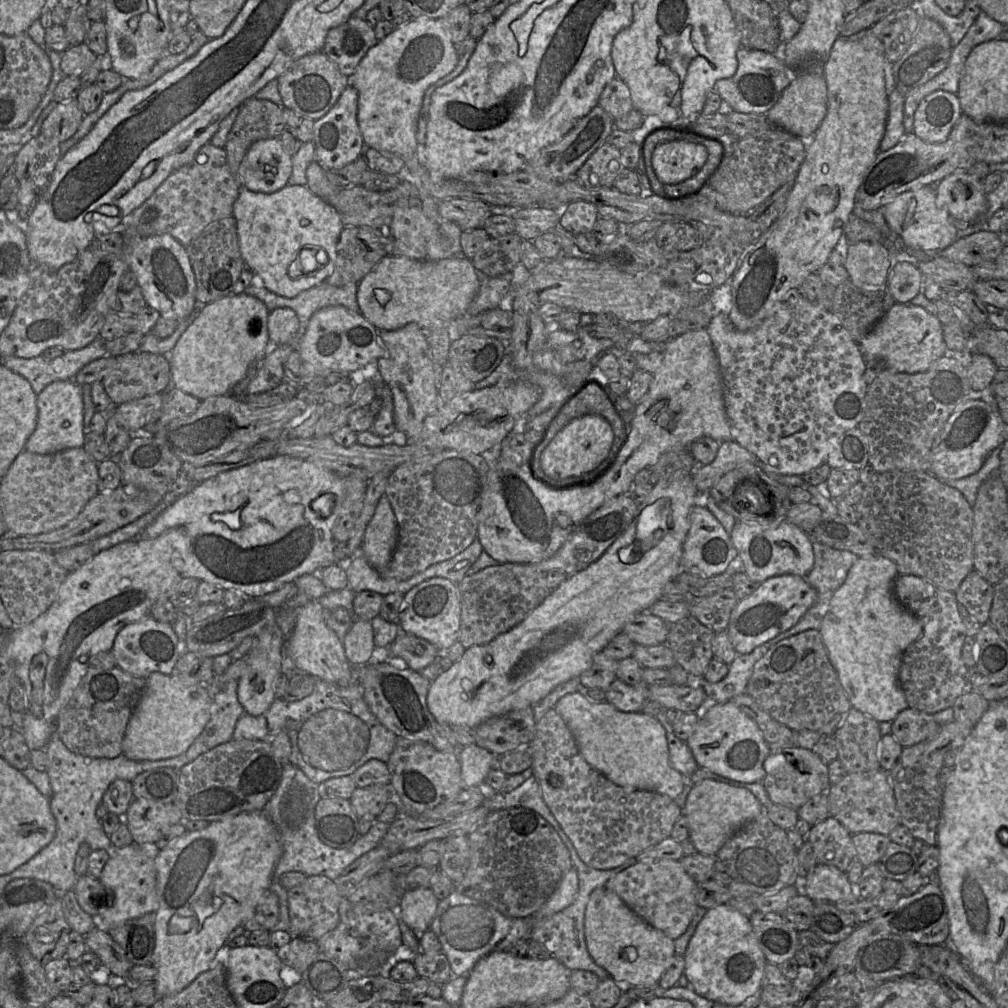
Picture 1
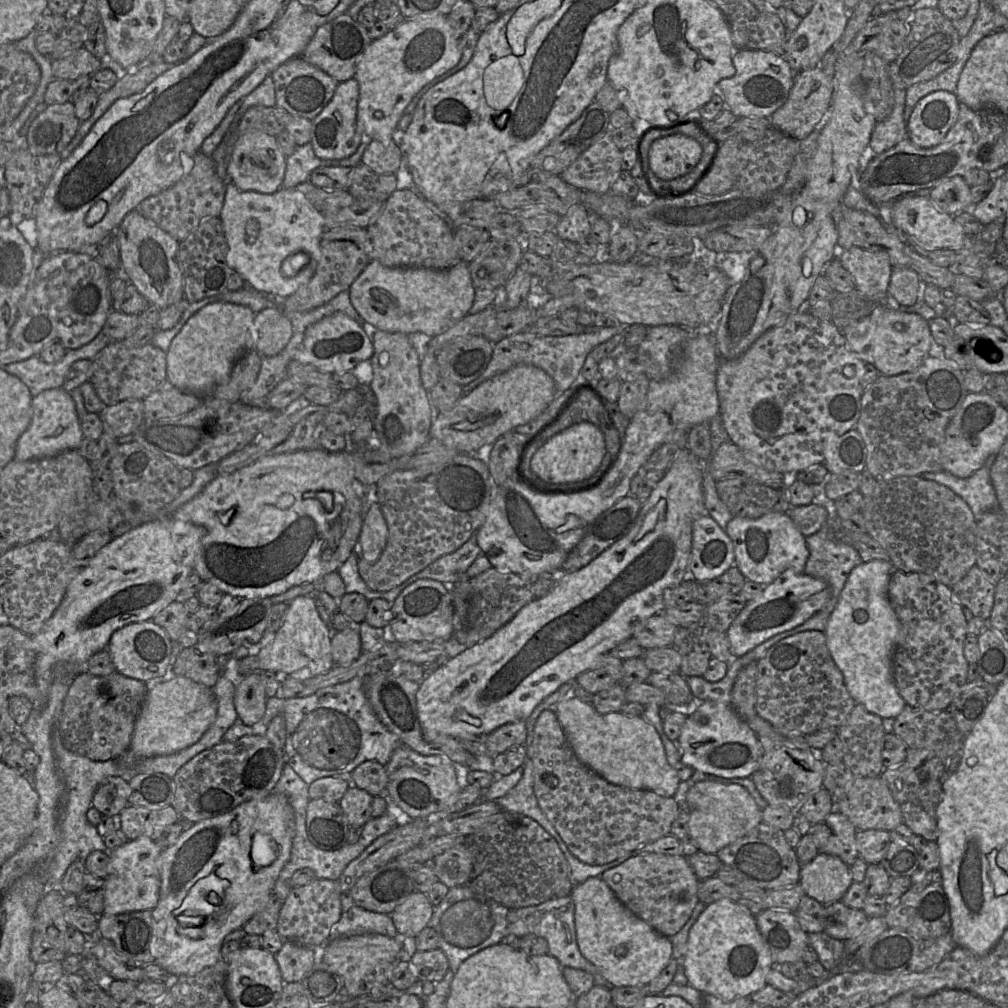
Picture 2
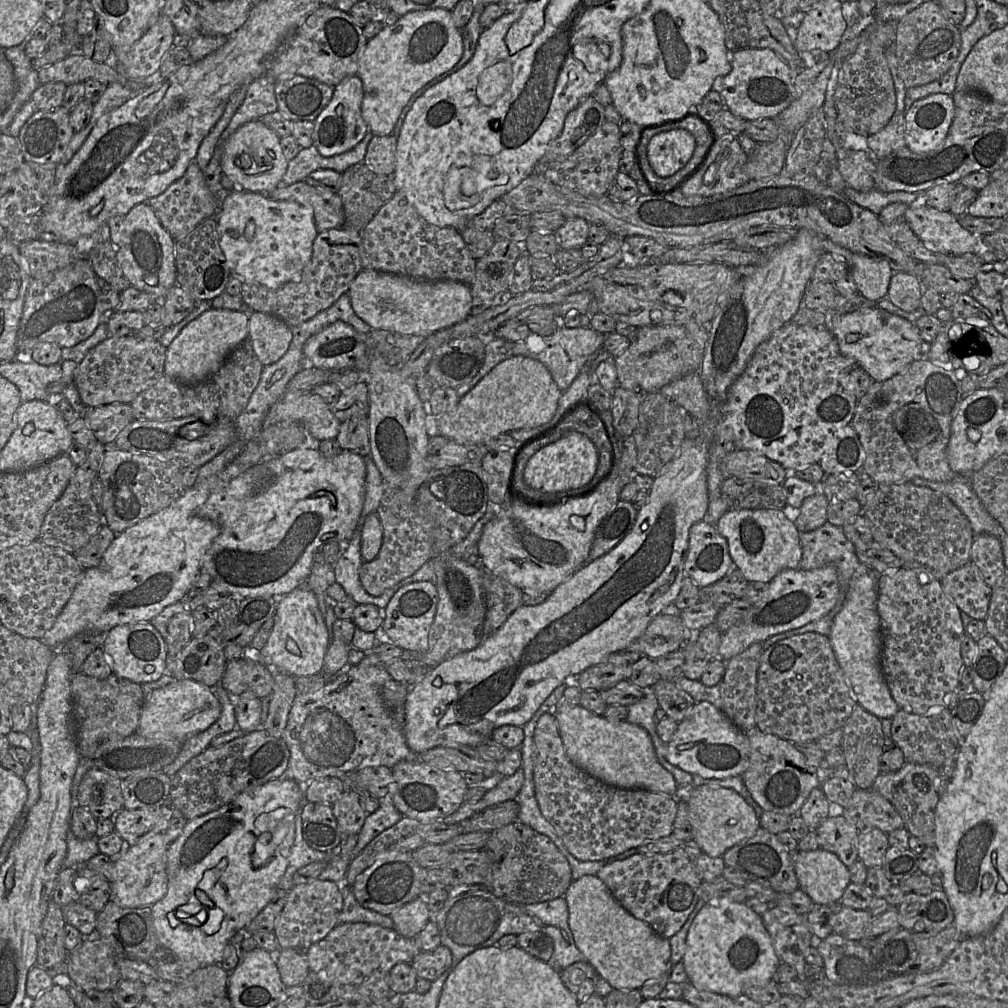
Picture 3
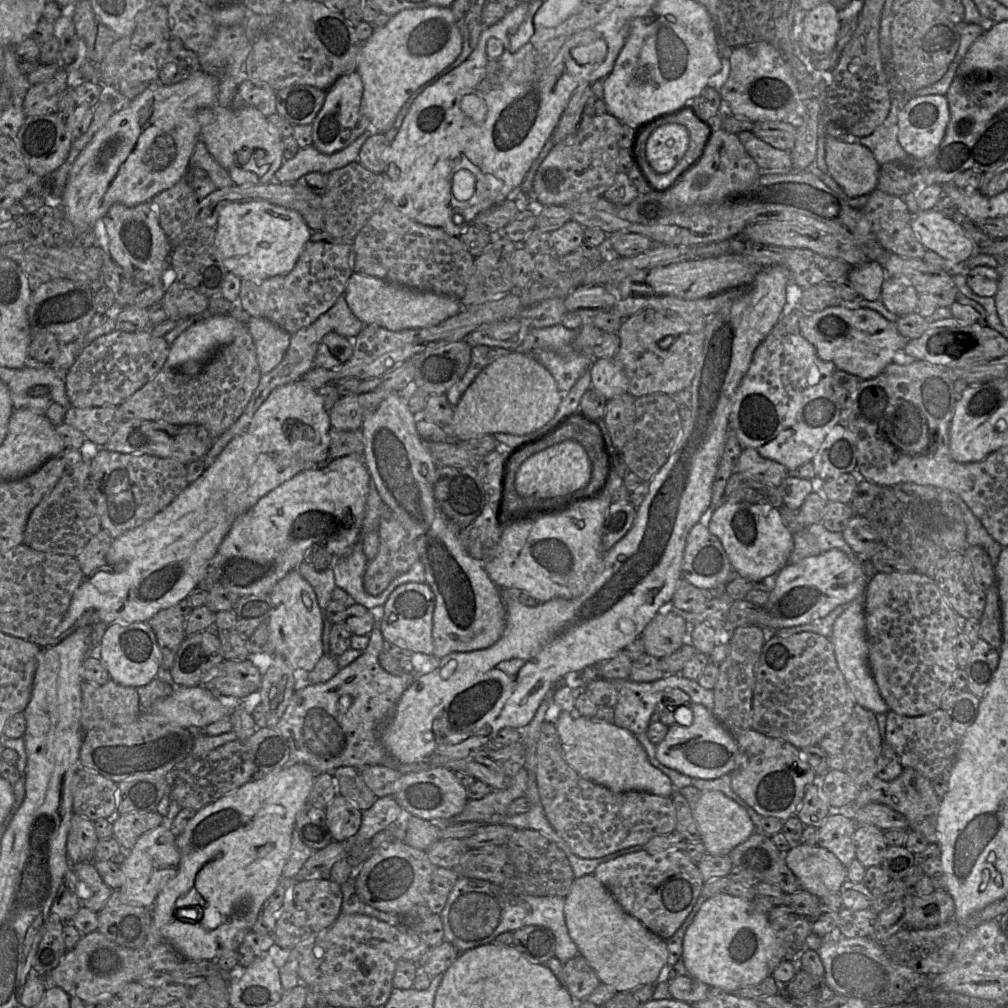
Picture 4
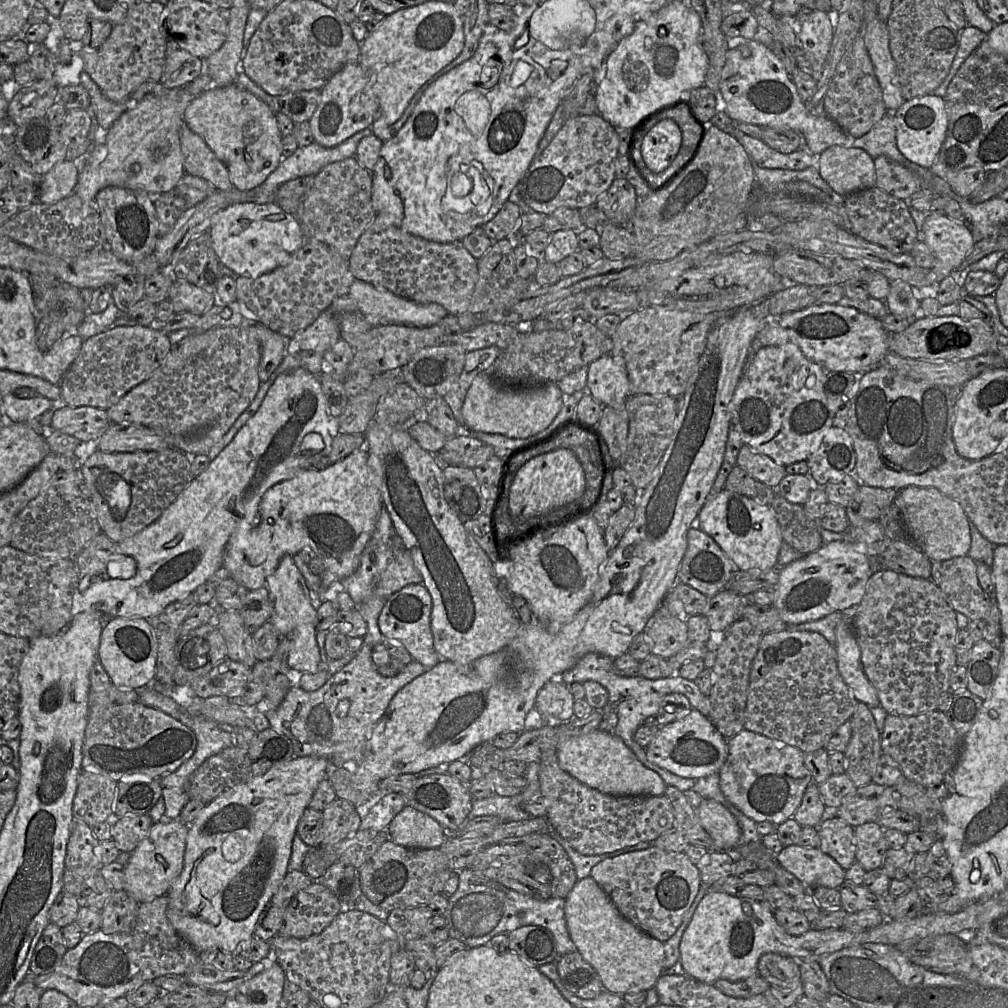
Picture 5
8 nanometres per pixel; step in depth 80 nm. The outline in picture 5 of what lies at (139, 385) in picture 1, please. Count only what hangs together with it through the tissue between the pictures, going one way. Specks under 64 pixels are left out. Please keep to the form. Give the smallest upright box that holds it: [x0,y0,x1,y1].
[59,325,171,409]

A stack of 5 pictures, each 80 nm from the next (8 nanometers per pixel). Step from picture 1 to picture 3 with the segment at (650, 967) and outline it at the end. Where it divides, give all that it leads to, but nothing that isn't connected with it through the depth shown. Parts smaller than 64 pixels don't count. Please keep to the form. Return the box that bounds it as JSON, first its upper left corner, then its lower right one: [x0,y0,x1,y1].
[567,875,671,989]

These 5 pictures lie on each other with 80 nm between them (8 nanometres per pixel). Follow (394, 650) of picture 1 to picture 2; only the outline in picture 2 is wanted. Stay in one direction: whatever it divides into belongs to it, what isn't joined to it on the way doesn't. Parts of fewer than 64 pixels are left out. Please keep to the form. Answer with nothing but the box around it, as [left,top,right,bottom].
[397,636,467,665]

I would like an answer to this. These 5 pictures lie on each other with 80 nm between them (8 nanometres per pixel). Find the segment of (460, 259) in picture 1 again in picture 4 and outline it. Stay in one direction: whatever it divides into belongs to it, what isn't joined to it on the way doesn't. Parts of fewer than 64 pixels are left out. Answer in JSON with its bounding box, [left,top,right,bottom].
[344,273,462,331]

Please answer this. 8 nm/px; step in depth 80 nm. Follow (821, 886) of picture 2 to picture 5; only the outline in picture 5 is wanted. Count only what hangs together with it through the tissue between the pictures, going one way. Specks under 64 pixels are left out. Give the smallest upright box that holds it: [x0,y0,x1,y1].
[777,845,845,889]

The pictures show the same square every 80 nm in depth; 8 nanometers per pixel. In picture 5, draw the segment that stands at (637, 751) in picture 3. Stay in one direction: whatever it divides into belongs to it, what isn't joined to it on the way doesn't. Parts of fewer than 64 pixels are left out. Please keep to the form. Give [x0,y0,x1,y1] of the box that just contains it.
[557,729,667,796]

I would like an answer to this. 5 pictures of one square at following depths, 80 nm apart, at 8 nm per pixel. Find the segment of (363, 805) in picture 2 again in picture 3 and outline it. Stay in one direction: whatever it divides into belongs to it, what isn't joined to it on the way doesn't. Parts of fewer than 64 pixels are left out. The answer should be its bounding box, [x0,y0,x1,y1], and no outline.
[332,791,368,835]

